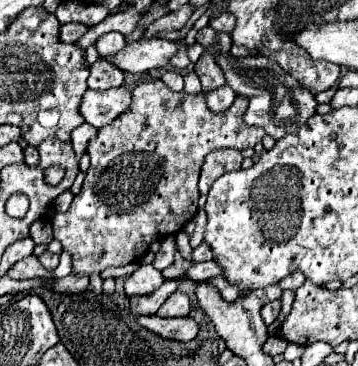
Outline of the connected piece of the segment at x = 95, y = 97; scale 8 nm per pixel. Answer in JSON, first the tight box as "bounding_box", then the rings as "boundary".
{"bounding_box":[81,88,131,128],"boundary":[[[109,88],[105,92],[101,90],[87,90],[81,100],[81,116],[87,124],[101,128],[111,124],[121,112],[127,110],[131,104],[131,92],[127,88]]]}

